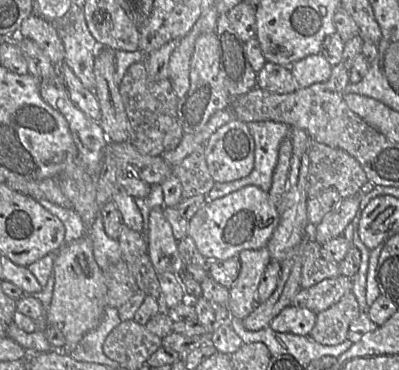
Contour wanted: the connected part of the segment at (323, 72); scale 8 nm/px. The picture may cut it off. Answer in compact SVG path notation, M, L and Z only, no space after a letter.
M321 54L308 55L289 67L299 88L314 83L326 82L332 71L332 65Z

